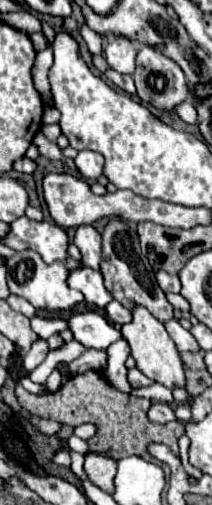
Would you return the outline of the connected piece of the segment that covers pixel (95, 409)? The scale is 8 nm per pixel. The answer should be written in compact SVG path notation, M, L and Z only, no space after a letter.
M85 371L85 373L73 375L67 383L61 385L57 393L33 395L29 391L23 391L21 385L17 385L17 399L23 409L27 409L31 415L37 415L37 417L49 419L49 413L51 413L55 421L71 427L77 427L79 423L93 423L97 427L97 433L87 441L89 453L107 453L111 455L111 459L117 459L117 461L129 455L139 455L139 457L145 457L147 461L159 463L155 457L149 455L147 445L151 441L165 443L177 453L179 451L177 439L185 433L185 427L179 421L171 421L165 425L151 423L147 419L147 409L151 407L151 401L117 391L101 371Z

